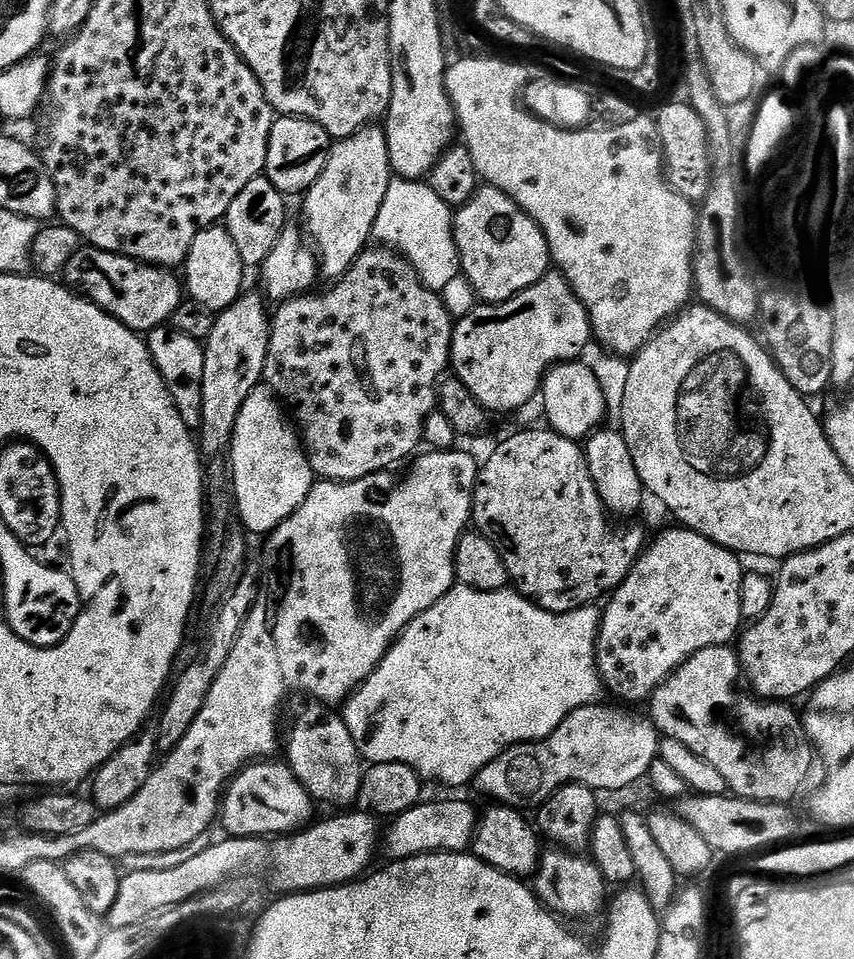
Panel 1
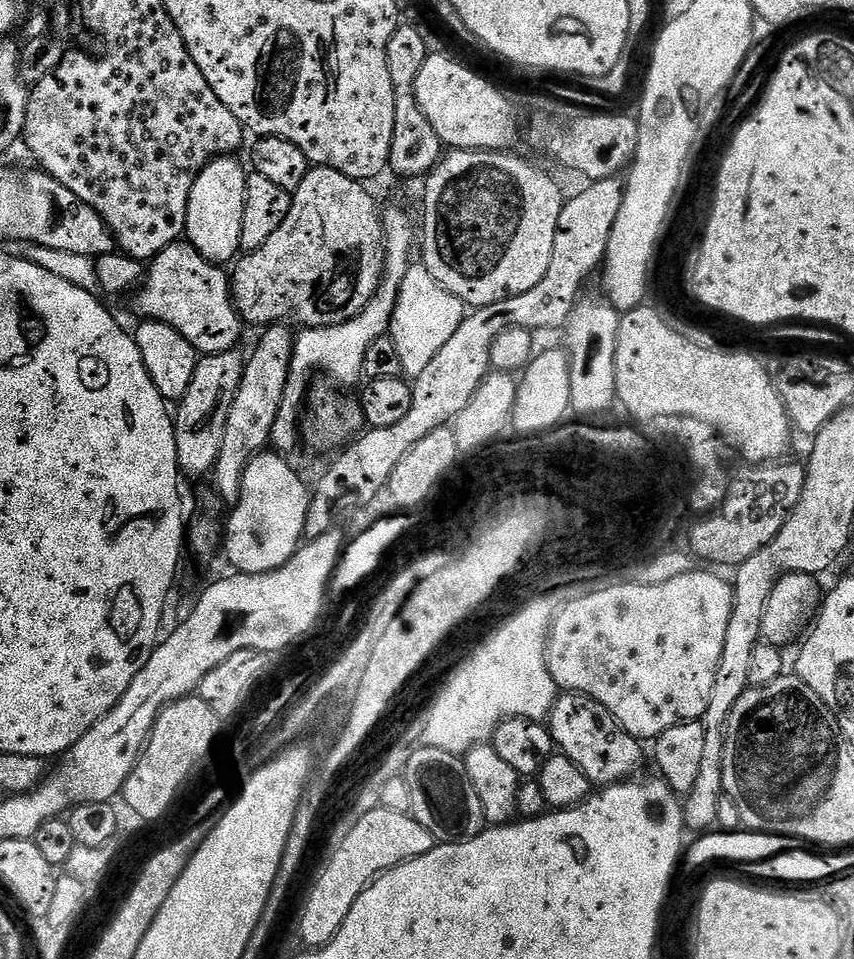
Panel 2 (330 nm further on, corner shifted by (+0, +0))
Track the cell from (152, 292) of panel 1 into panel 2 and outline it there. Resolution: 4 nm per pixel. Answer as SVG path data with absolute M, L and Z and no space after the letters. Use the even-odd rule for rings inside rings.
M187 242L171 244L169 248L153 256L147 265L146 275L135 293L136 308L144 320L157 320L166 326L174 326L174 330L178 330L178 334L182 334L182 338L186 338L186 342L190 342L197 353L231 352L240 340L242 321L232 305L229 273L224 271L221 265L203 260L194 245Z

